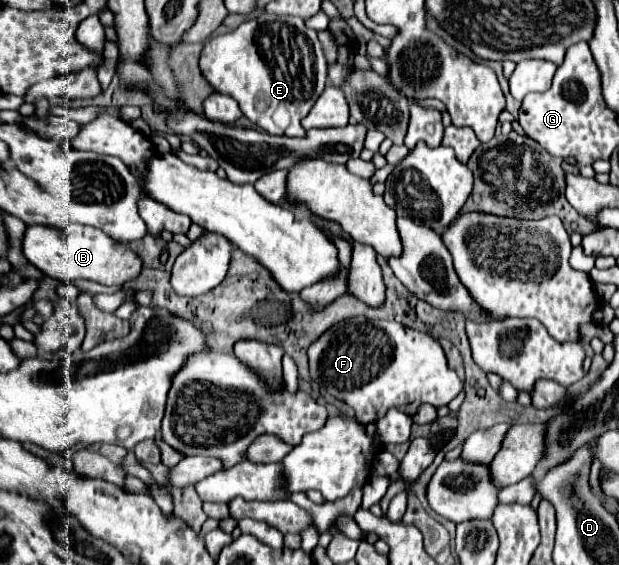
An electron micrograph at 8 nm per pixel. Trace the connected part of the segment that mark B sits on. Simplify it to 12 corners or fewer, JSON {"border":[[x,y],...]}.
{"border":[[26,227],[22,253],[44,275],[124,285],[142,261],[104,231]]}

